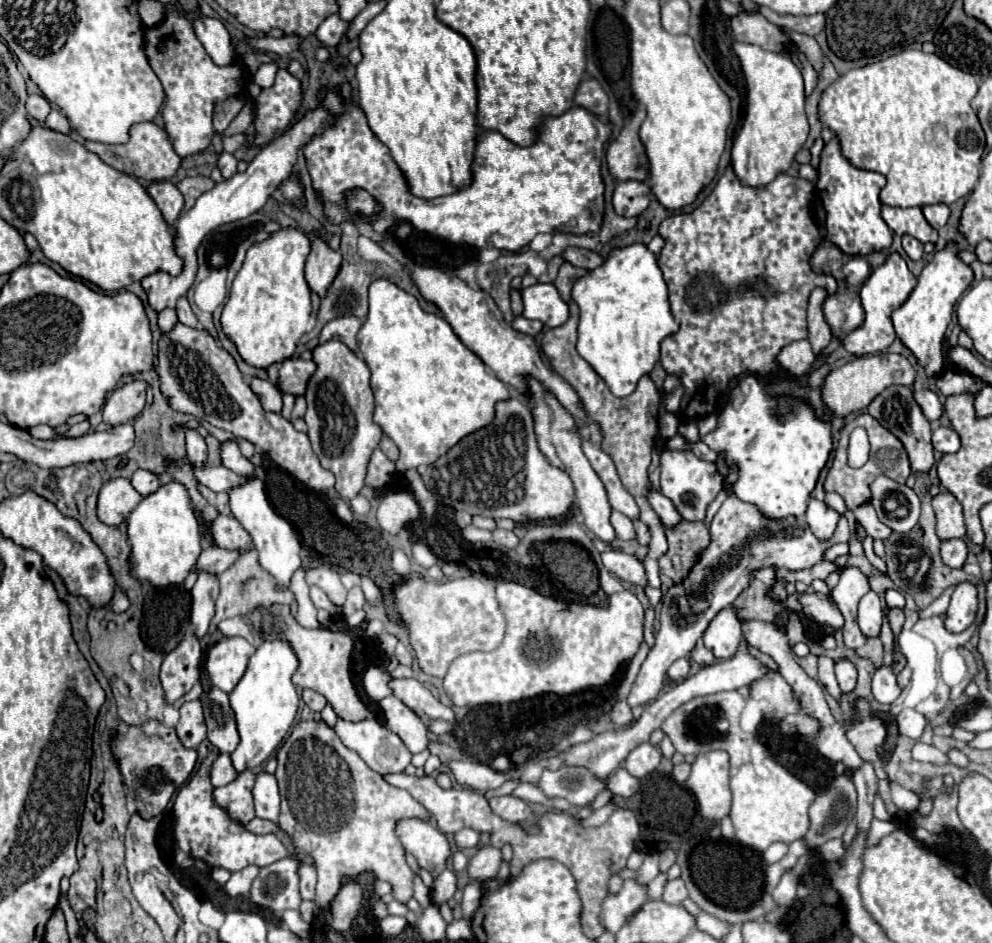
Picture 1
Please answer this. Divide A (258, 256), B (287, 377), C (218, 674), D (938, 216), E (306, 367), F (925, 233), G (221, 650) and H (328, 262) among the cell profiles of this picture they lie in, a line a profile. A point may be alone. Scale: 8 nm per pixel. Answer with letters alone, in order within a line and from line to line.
A
B E
C G
D
F
H

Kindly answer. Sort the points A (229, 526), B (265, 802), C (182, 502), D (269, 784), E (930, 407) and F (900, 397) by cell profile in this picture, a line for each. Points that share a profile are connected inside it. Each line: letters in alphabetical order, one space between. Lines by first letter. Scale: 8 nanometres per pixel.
A
B D
C
E
F

